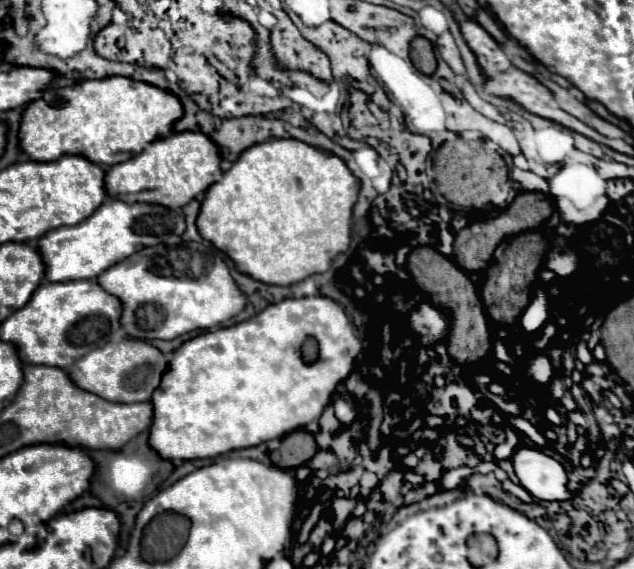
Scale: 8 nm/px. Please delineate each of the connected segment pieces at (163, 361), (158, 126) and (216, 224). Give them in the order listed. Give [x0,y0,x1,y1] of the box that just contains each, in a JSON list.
[[68,339,168,403],[20,77,184,165],[196,139,360,285]]

